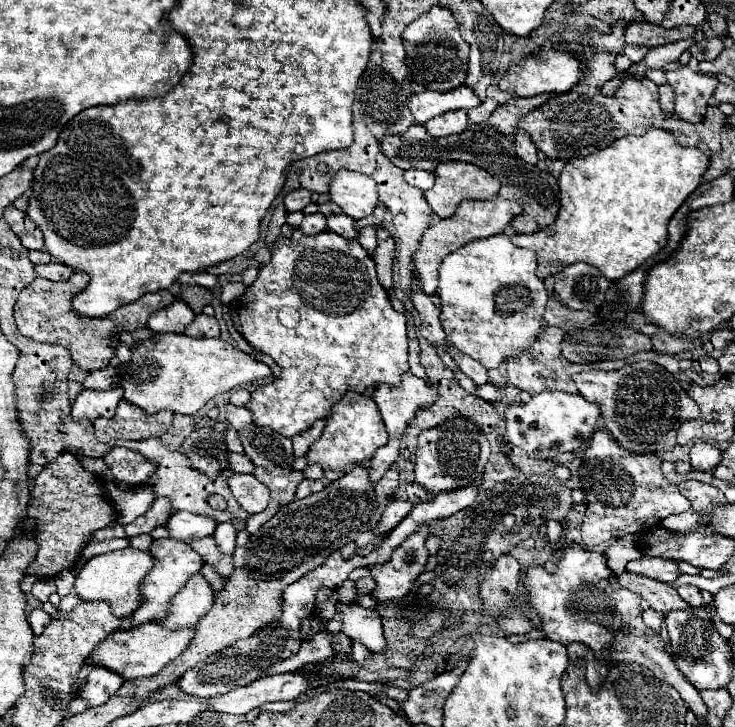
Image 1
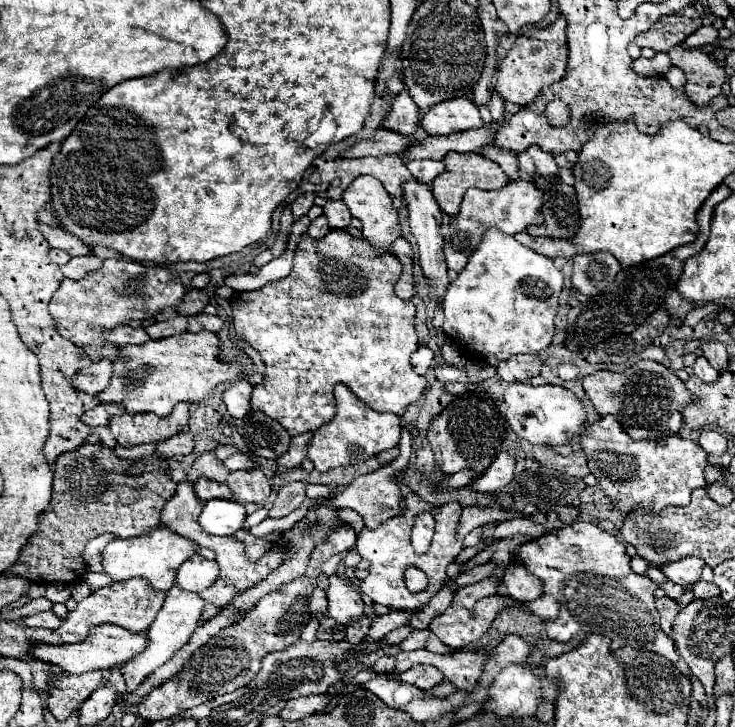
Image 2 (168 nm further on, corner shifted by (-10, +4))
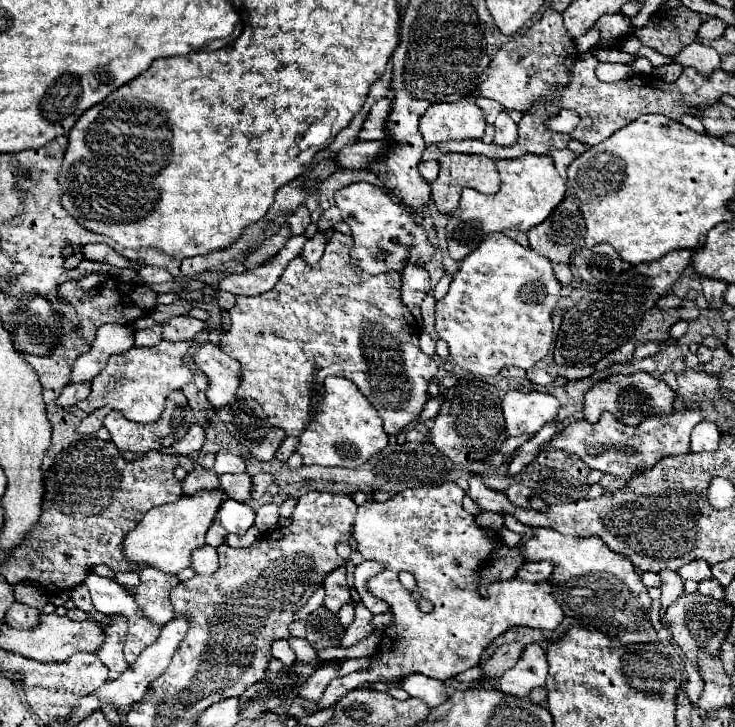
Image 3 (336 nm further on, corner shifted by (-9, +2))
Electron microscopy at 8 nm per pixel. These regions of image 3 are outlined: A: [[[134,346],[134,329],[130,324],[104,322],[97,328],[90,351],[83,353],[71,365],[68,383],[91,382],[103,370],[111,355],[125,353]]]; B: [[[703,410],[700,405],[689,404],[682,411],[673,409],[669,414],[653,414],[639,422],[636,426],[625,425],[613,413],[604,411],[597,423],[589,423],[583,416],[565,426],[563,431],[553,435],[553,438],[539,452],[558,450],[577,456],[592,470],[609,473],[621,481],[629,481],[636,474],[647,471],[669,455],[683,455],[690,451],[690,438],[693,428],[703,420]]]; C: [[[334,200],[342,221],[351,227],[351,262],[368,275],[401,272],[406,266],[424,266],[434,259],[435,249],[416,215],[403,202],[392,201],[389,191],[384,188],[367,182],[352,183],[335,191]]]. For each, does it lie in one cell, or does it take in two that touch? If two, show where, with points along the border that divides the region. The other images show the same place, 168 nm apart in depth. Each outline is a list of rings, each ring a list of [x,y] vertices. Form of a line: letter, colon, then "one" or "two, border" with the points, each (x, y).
A: one
B: one
C: one

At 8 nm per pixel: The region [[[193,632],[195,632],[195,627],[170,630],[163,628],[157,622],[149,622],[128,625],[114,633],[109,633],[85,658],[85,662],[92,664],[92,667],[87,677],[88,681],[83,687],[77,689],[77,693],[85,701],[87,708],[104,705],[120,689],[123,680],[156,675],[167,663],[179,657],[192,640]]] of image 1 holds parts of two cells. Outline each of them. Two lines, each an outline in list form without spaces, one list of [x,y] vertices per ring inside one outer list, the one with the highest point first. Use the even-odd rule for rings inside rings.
[[[157,622],[128,625],[104,637],[92,653],[88,654],[85,662],[92,666],[109,669],[109,672],[122,677],[125,681],[150,677],[159,673],[167,663],[186,650],[189,641],[192,640],[193,632],[195,627],[170,630],[163,628]]]
[[[92,666],[86,684],[77,689],[87,708],[95,708],[110,700],[110,697],[123,685],[122,677],[109,672],[109,669]]]

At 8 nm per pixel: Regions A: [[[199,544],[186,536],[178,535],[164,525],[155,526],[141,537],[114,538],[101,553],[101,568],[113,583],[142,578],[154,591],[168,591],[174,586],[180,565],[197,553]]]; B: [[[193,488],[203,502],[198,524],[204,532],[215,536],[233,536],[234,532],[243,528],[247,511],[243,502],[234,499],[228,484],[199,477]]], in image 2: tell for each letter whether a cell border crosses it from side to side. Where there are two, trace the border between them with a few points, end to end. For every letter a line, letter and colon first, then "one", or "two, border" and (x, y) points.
A: one
B: two, border (233, 498), (210, 498), (203, 502)

